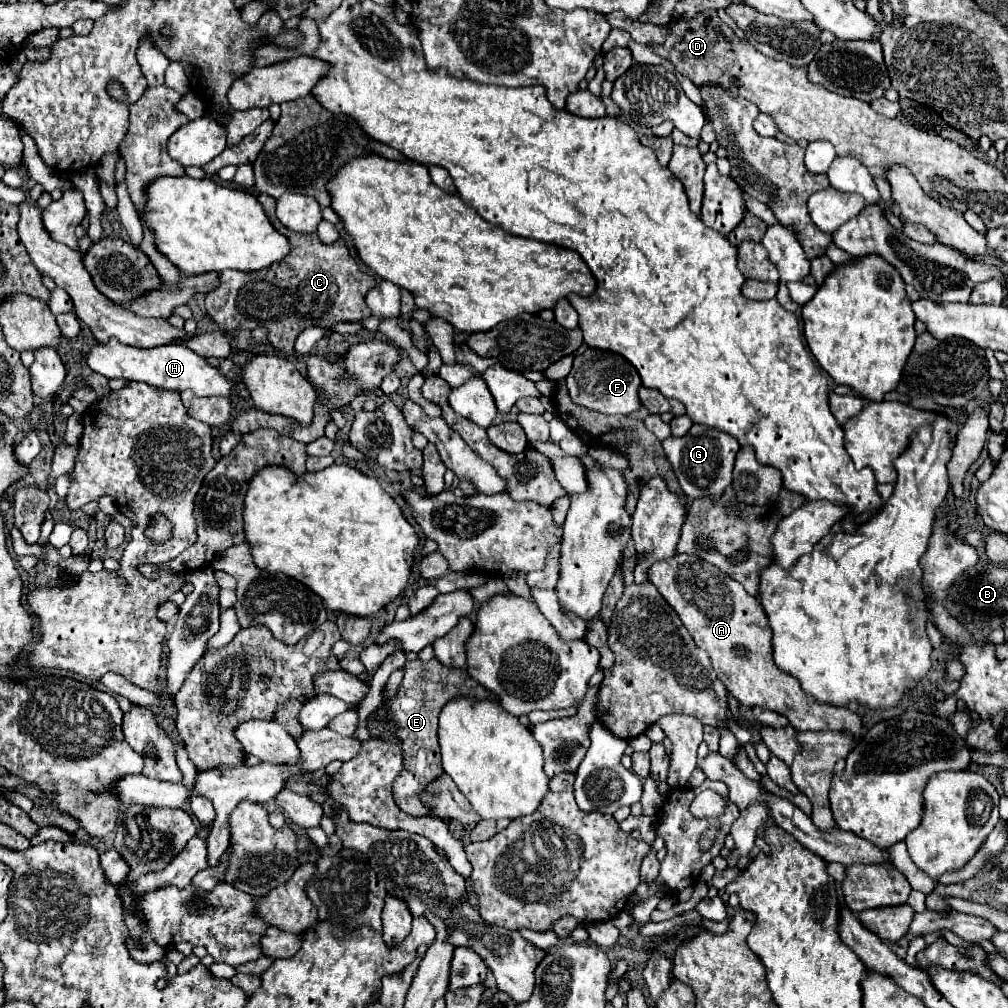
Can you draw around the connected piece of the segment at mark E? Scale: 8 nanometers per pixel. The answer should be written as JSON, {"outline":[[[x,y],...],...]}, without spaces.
{"outline":[[[420,659],[408,661],[404,669],[404,679],[392,699],[382,693],[380,709],[386,709],[386,717],[372,713],[368,719],[368,731],[372,737],[382,739],[386,731],[390,731],[404,755],[404,771],[394,779],[392,795],[396,805],[412,815],[412,817],[434,817],[434,811],[420,801],[422,791],[428,783],[436,781],[444,771],[440,763],[440,745],[438,745],[438,715],[444,703],[452,697],[480,697],[480,699],[496,699],[490,691],[486,691],[480,683],[476,683],[466,669],[444,667],[438,659],[422,663]]]}

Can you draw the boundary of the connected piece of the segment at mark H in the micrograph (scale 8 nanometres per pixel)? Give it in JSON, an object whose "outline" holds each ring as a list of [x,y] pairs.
{"outline":[[[108,339],[108,343],[96,343],[86,355],[86,365],[106,377],[106,379],[126,379],[126,381],[140,381],[152,385],[156,389],[172,389],[184,391],[190,389],[196,397],[230,397],[232,381],[228,381],[216,367],[208,365],[204,357],[194,353],[182,345],[162,345],[154,349],[138,349],[130,345],[122,345],[118,339]]]}

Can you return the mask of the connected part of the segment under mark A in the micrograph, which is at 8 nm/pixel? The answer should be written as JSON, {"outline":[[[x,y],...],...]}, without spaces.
{"outline":[[[674,555],[672,559],[654,563],[648,569],[648,579],[678,613],[696,645],[710,655],[718,677],[740,705],[772,709],[786,715],[796,731],[848,729],[858,733],[862,729],[862,721],[856,713],[844,707],[818,703],[806,691],[802,691],[800,683],[792,675],[776,667],[770,643],[772,633],[764,609],[756,597],[748,595],[744,587],[740,587],[740,583],[698,555]]]}

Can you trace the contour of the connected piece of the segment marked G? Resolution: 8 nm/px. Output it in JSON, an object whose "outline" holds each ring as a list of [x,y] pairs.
{"outline":[[[694,423],[688,431],[688,435],[684,437],[668,437],[662,441],[662,447],[664,447],[664,453],[666,457],[670,459],[672,467],[674,467],[674,473],[680,481],[680,487],[682,491],[690,497],[690,499],[696,499],[696,497],[720,497],[722,491],[732,483],[732,467],[734,467],[734,457],[740,449],[738,441],[720,431],[720,429],[714,429],[714,427],[708,427],[708,425],[700,425],[700,423]]]}

